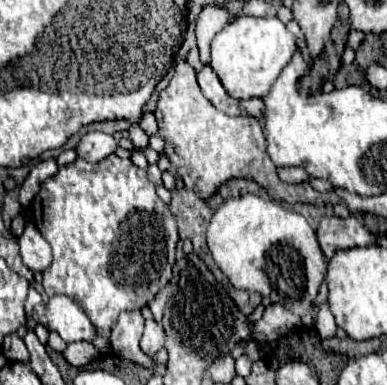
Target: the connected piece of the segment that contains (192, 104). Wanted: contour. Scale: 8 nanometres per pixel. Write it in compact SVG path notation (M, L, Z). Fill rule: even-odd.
M179 60L175 66L175 76L171 78L169 86L161 92L155 118L159 122L159 134L165 140L165 154L171 162L179 164L179 168L185 168L183 176L189 180L187 186L193 184L193 192L209 202L213 194L231 178L249 178L255 180L259 186L263 186L273 200L283 200L287 204L337 204L341 202L339 196L331 192L315 192L309 184L285 184L277 176L277 168L271 162L267 154L267 142L263 136L263 128L257 120L257 138L253 118L251 116L227 116L203 96L197 80L195 70L185 62ZM269 178L269 182L267 182Z

